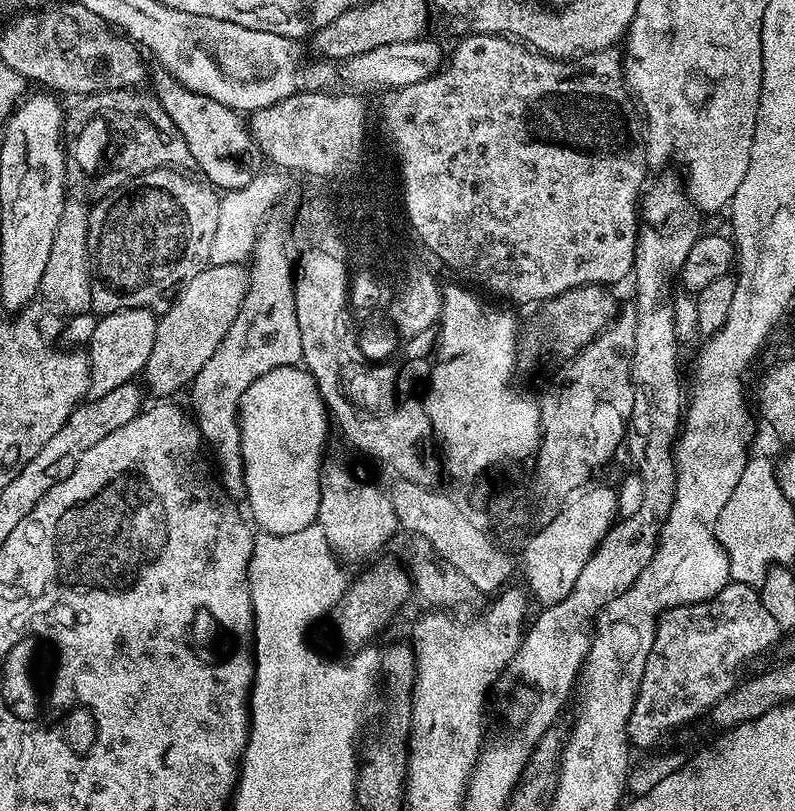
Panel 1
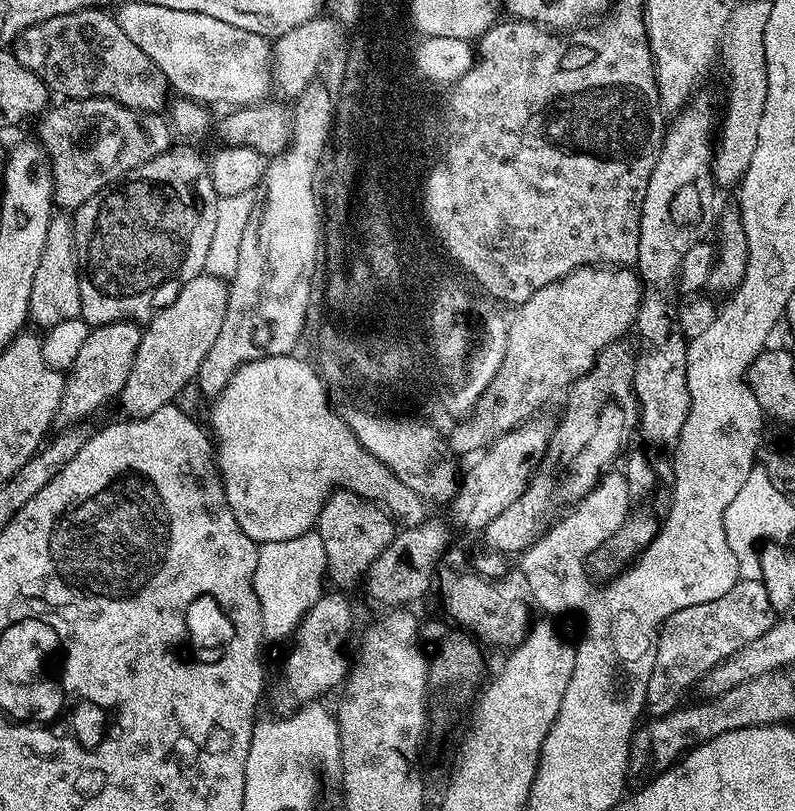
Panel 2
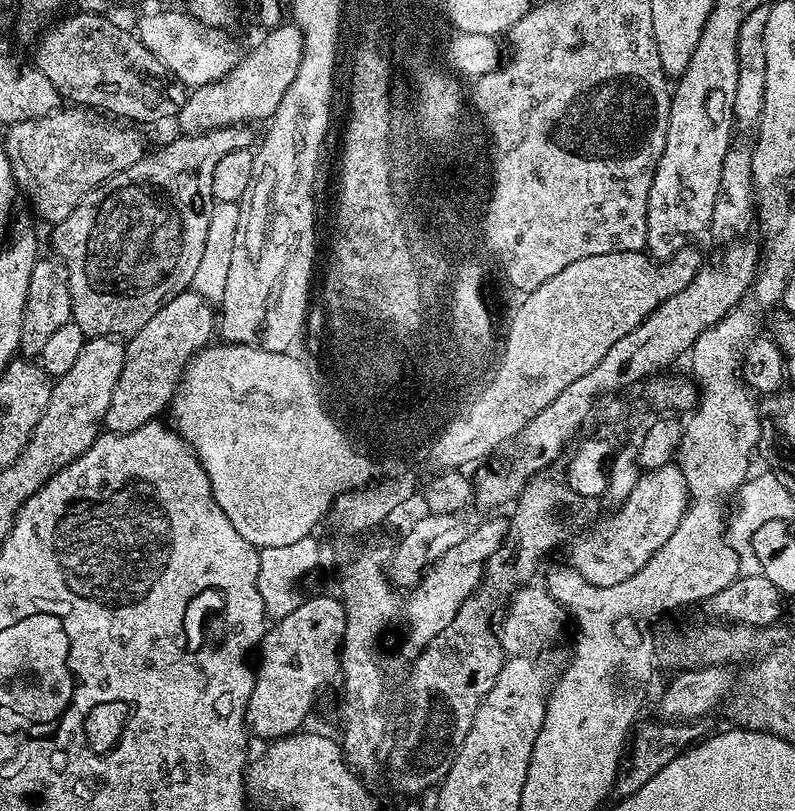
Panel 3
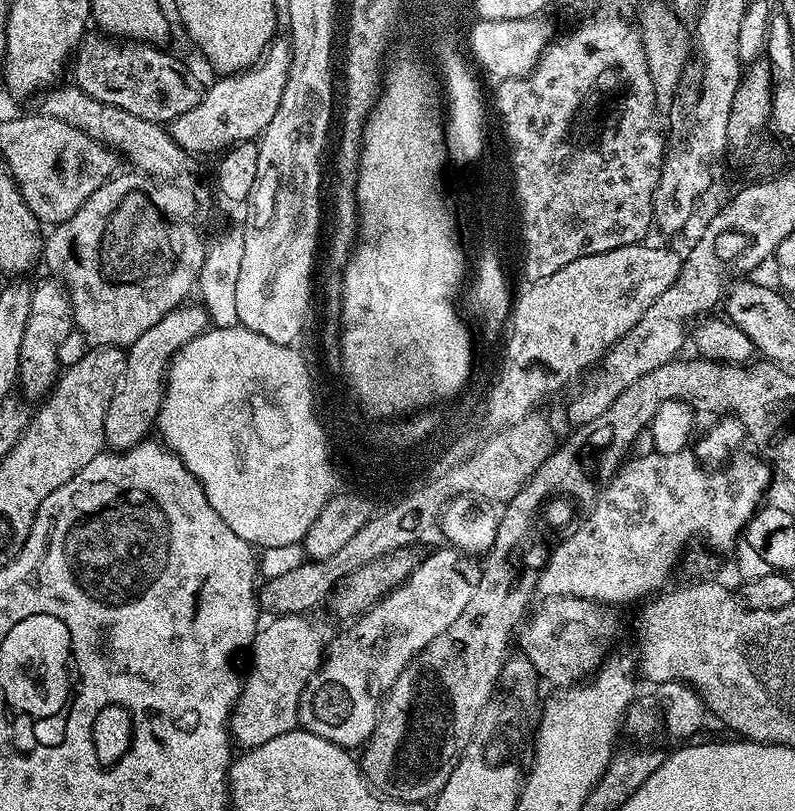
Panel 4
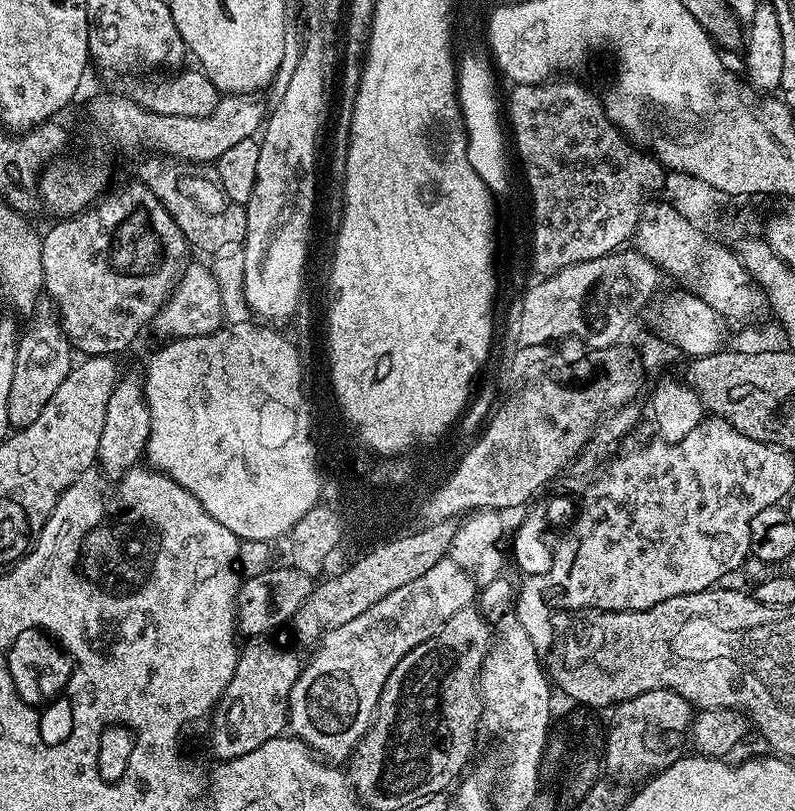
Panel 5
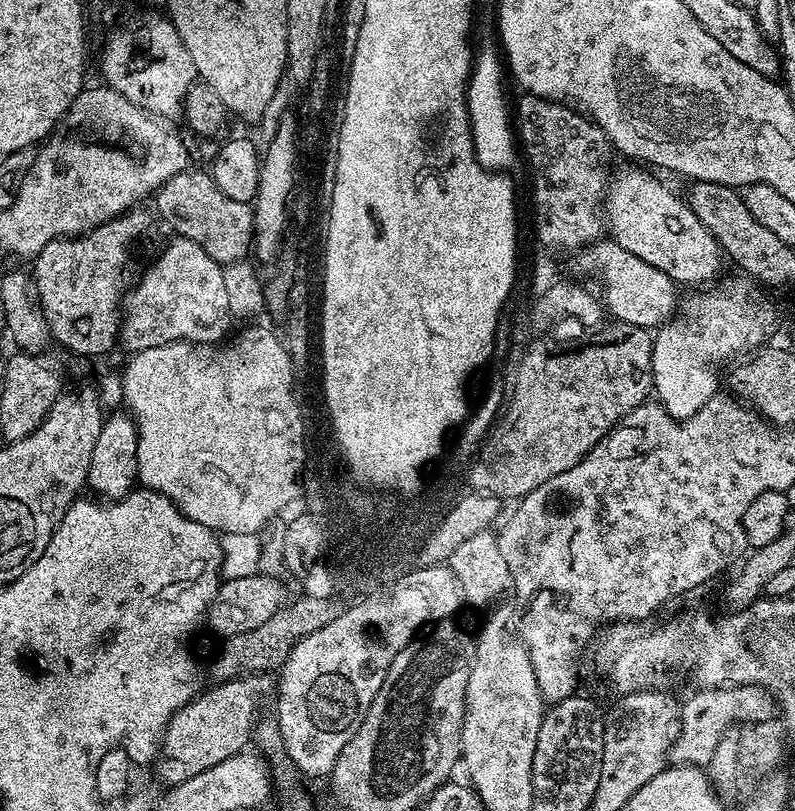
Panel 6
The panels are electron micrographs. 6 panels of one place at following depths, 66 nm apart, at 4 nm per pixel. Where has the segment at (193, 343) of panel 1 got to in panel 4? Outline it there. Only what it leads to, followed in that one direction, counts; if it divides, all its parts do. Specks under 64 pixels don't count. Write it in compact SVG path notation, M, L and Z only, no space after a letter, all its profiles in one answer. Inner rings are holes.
M185 302L180 307L170 310L162 322L154 322L138 342L126 350L126 359L122 378L118 378L116 392L110 398L106 418L104 419L104 442L113 452L124 452L136 444L149 439L153 431L156 415L160 413L160 403L164 397L164 381L172 355L186 342L200 336L209 327L207 312L199 303Z

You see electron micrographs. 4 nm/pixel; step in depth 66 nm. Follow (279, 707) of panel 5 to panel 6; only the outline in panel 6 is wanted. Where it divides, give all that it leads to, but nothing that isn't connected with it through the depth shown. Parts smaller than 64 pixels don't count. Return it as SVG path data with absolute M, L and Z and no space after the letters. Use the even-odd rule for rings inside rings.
M245 674L234 680L213 683L209 692L201 691L195 700L172 713L168 729L164 732L162 759L159 761L160 776L165 780L165 785L175 786L186 782L186 778L194 778L194 774L202 774L210 770L210 766L218 766L218 762L226 762L226 758L237 756L249 747L258 723L256 711L264 696L264 684L260 680L263 679L259 675Z

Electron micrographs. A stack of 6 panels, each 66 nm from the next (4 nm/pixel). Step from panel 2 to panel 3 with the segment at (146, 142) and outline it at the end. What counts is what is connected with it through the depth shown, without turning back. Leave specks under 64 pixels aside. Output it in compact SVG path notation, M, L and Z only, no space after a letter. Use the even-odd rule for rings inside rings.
M64 106L60 111L51 112L42 118L7 125L5 132L8 133L2 136L2 143L6 146L6 154L10 158L17 189L23 195L24 192L28 195L33 210L42 219L49 220L49 225L55 226L70 218L78 202L82 202L82 198L86 198L90 190L105 184L114 174L122 170L130 170L130 166L137 164L146 155L144 136L140 133L143 131L139 127L125 126L120 122L107 124L96 116L99 115L93 114L83 106Z

